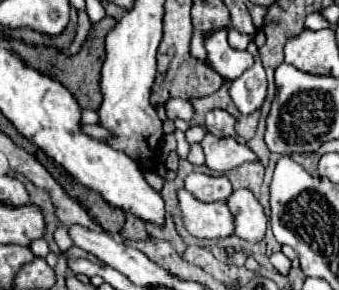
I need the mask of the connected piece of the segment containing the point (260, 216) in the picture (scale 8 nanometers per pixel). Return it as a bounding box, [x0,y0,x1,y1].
[226,191,266,241]

